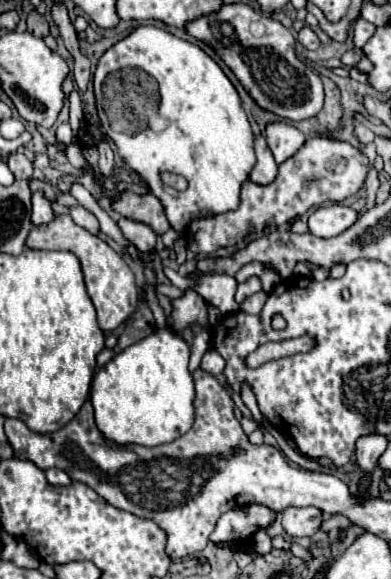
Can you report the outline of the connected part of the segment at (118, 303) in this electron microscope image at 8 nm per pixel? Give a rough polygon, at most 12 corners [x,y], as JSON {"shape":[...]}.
{"shape":[[69,214],[33,228],[31,250],[79,258],[101,330],[137,308],[135,276]]}

